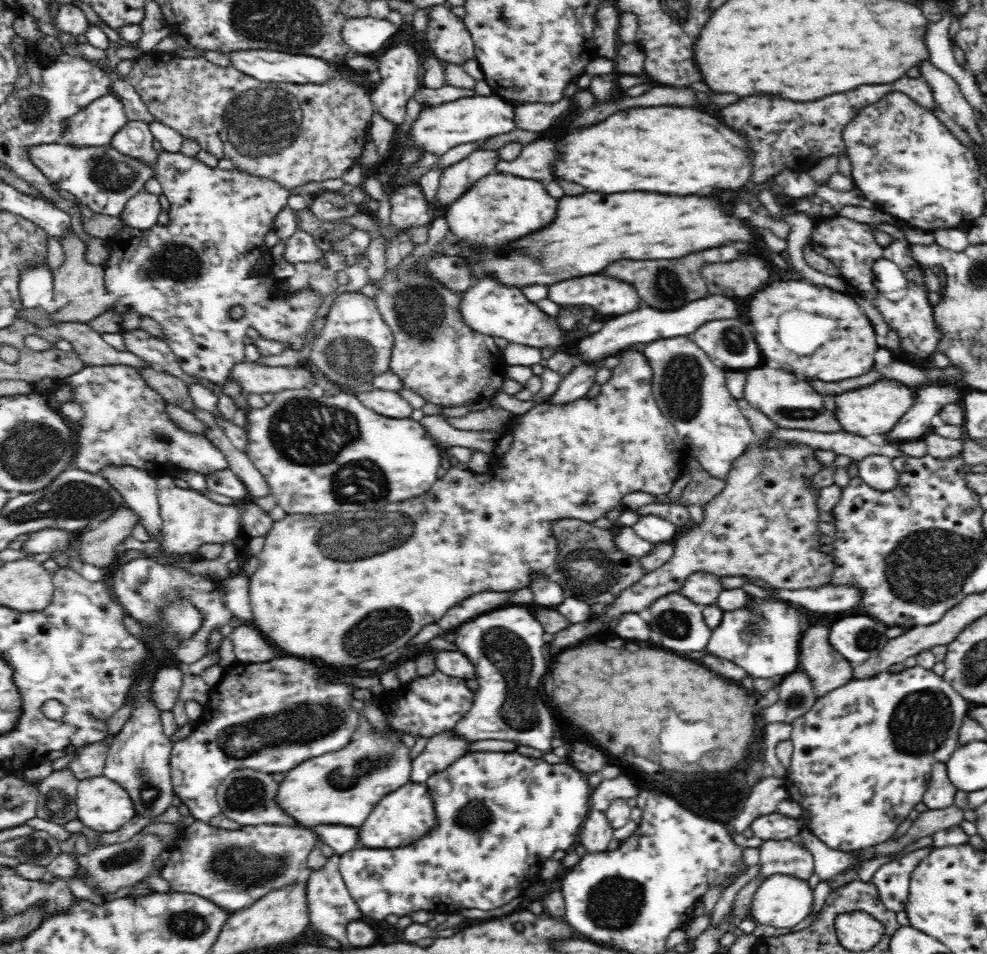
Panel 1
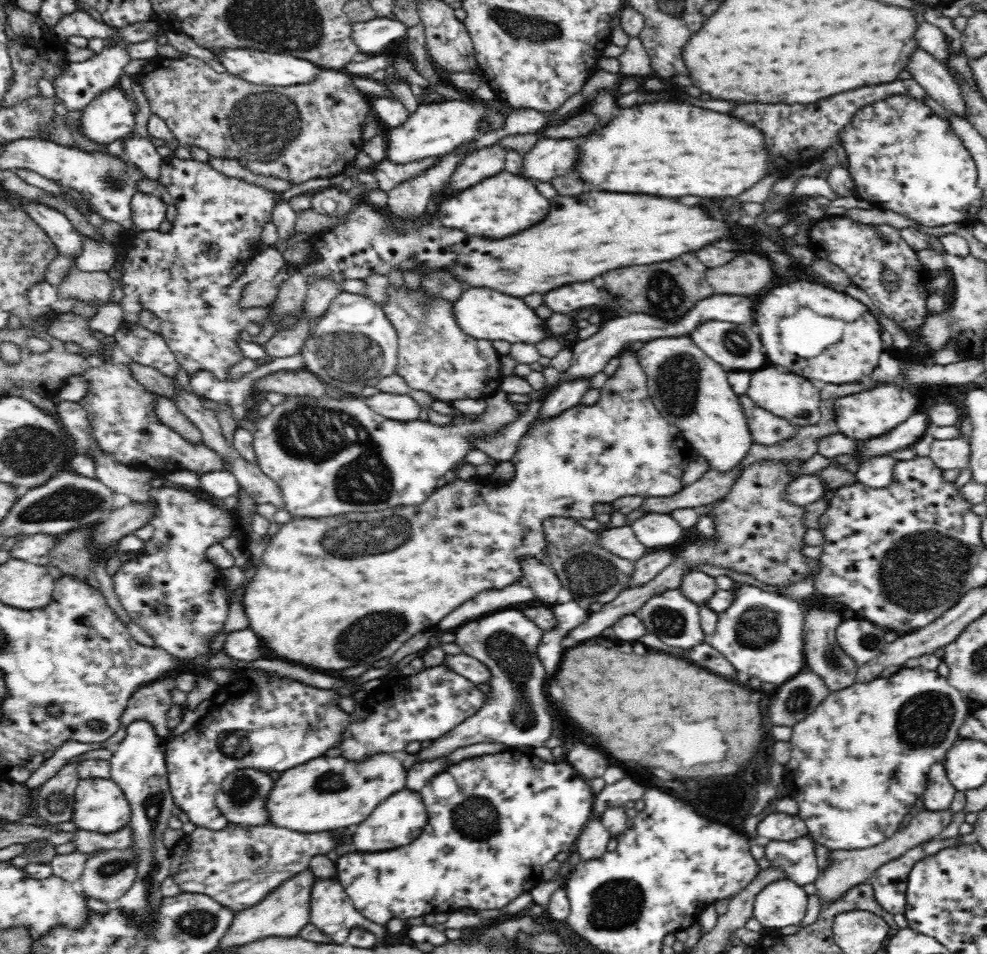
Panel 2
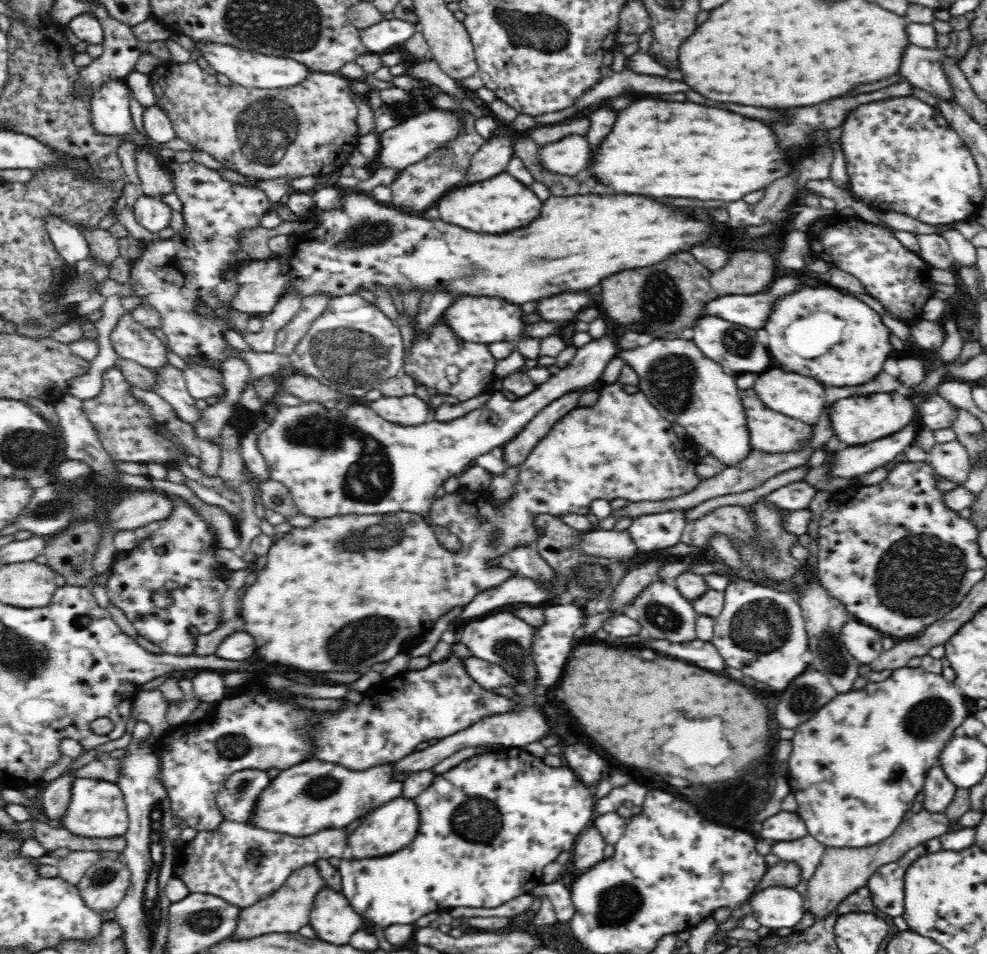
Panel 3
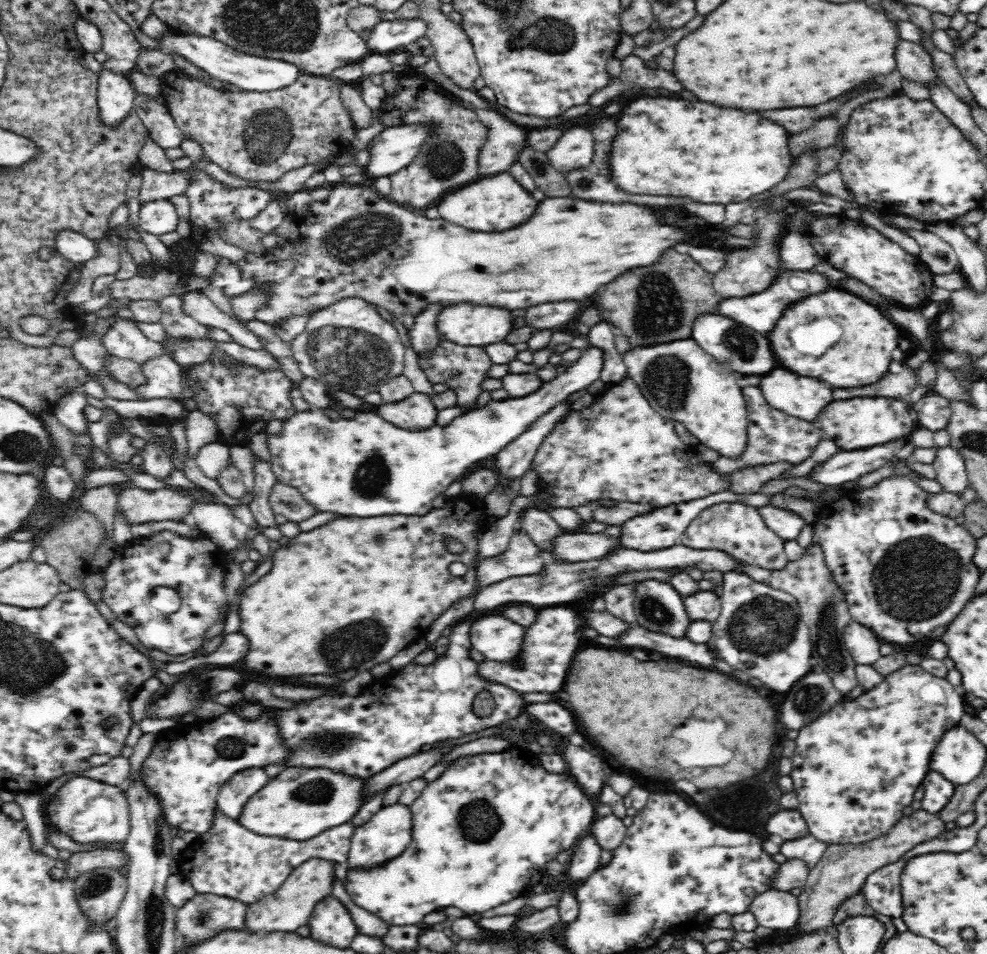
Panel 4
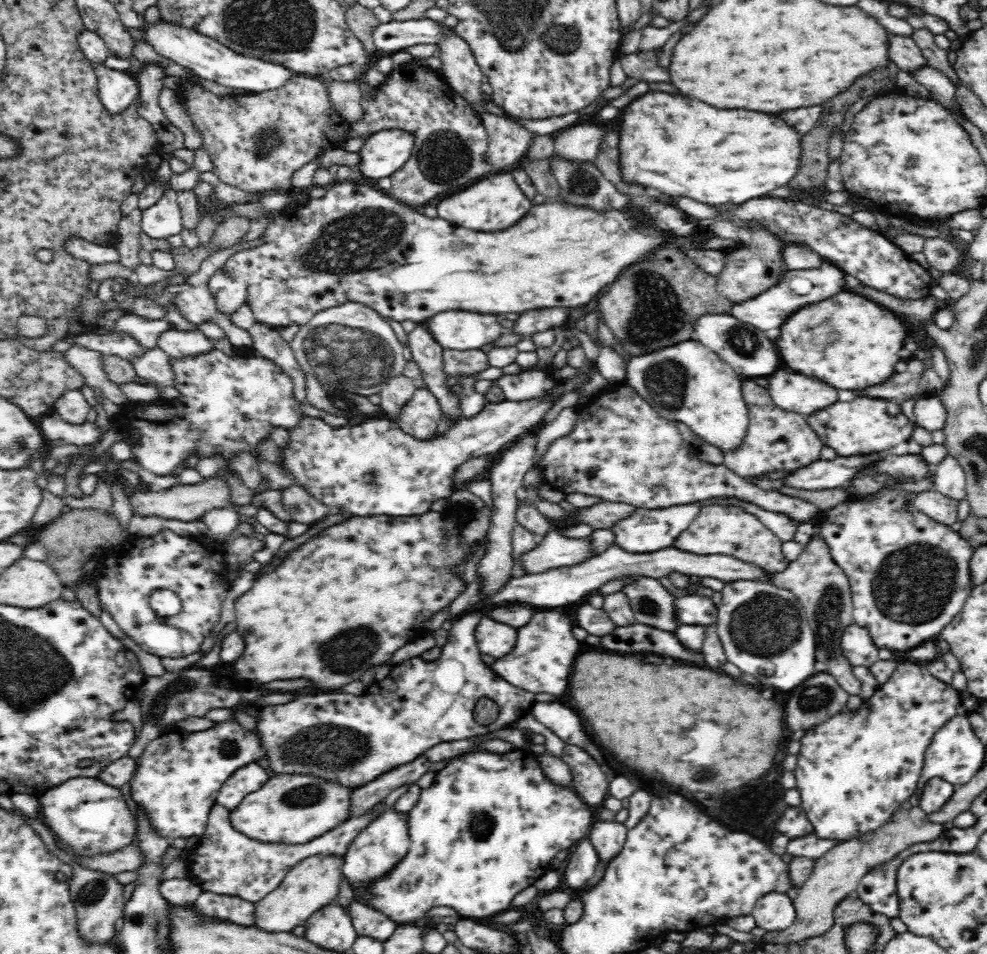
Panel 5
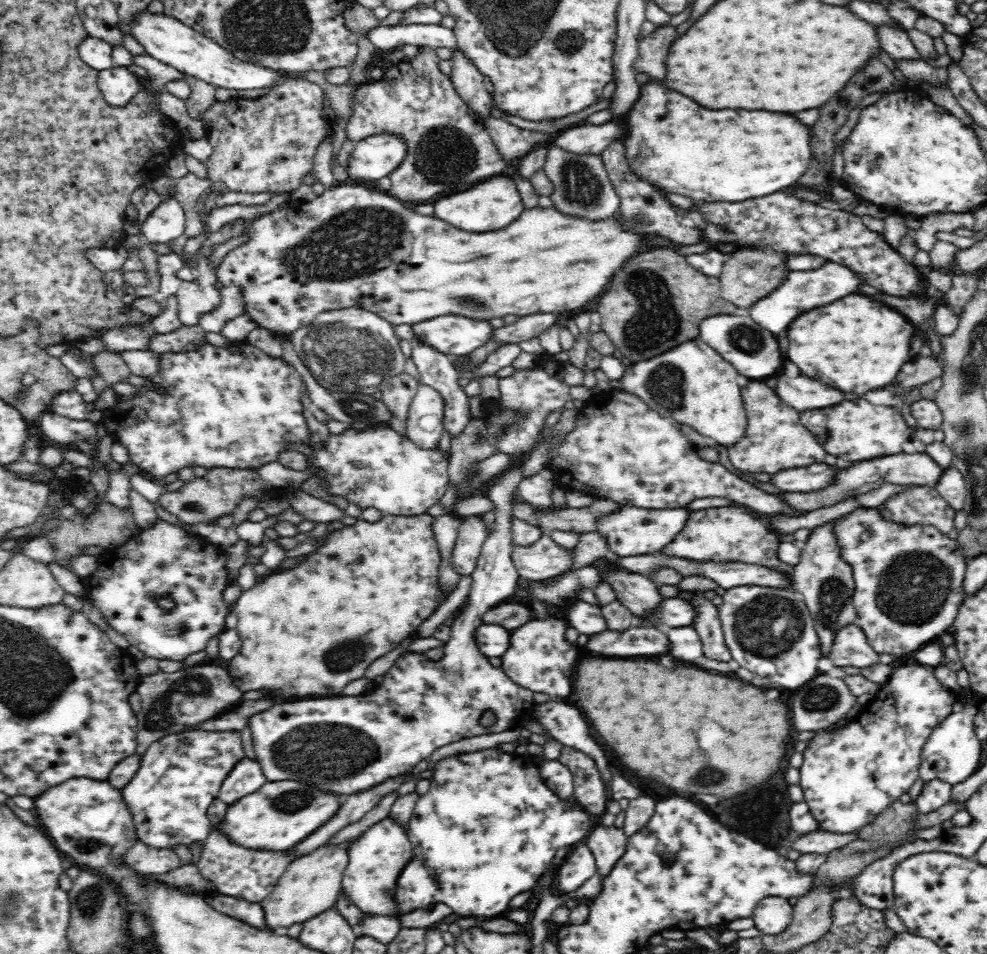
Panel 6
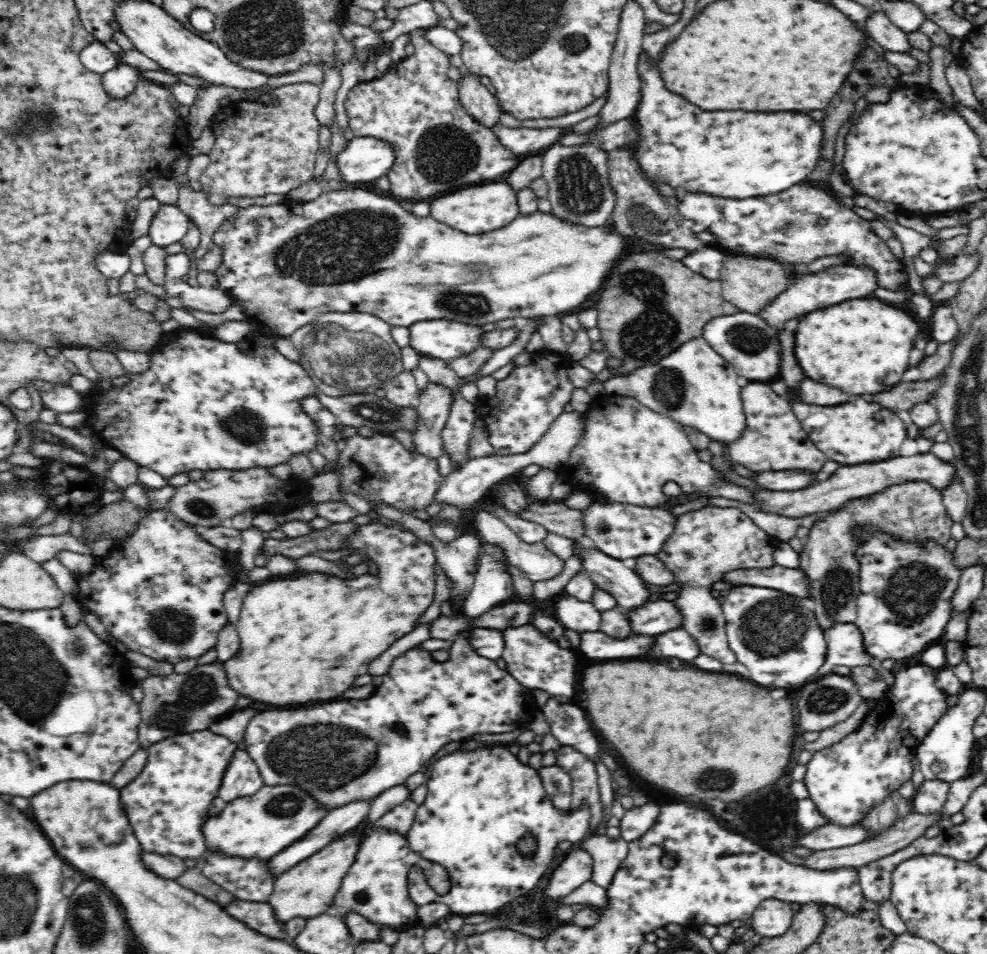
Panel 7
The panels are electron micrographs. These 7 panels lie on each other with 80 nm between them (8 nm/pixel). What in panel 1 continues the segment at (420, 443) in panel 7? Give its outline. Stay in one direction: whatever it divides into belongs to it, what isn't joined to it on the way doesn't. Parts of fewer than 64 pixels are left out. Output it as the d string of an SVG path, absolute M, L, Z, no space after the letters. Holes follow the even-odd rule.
M372 389L355 394L358 400L372 411L396 419L412 419L414 408L400 393L389 390Z

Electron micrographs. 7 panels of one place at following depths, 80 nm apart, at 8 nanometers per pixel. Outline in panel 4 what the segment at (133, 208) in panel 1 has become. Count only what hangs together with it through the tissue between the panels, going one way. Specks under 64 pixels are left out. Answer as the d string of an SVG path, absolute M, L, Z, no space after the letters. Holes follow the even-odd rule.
M169 196L141 204L140 228L154 236L176 231L180 220L178 211Z

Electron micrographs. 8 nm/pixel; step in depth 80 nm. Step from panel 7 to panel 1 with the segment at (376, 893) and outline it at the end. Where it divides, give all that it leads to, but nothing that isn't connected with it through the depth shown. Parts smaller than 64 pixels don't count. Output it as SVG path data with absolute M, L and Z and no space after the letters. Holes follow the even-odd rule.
M424 783L403 784L398 790L387 794L370 812L368 818L356 829L359 847L387 848L408 845L414 840L428 834L436 824L434 803Z

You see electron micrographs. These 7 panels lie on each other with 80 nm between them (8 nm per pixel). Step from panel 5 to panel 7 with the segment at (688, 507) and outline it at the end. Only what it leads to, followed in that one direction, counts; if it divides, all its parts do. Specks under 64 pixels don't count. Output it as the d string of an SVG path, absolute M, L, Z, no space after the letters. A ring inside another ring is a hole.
M594 500L583 511L582 541L619 561L643 555L656 555L662 551L666 540L672 534L676 520L677 518L672 516L669 509Z

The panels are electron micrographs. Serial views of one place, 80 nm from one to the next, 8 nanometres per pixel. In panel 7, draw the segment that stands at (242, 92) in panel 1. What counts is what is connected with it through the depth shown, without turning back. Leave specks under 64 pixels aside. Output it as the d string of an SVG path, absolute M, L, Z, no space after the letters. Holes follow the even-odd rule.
M310 82L286 84L276 87L271 94L276 95L279 104L268 105L256 101L234 101L221 107L216 113L210 126L215 134L215 142L209 152L210 164L202 172L200 191L206 198L218 198L220 202L229 202L230 198L256 198L266 194L285 194L292 188L298 188L314 176L316 166L316 152L320 146L320 122L314 115L314 108L318 104L321 85Z

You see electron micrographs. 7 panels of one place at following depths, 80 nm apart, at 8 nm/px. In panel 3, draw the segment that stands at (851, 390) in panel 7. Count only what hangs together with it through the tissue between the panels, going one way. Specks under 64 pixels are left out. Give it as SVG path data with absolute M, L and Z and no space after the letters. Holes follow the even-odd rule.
M830 286L830 288L802 288L800 292L782 298L774 306L771 314L772 318L766 324L766 332L770 332L770 352L774 350L772 356L776 358L776 362L780 366L786 366L786 370L798 372L802 376L812 376L818 382L824 382L830 386L856 386L856 384L866 384L866 382L874 380L882 372L882 366L892 350L890 330L888 330L888 326L884 326L880 314L874 312L868 304L856 300L854 296L834 290L834 286ZM802 308L806 312L810 312L810 308L812 308L816 312L836 316L846 322L846 326L840 334L840 342L832 344L824 354L820 354L816 358L802 358L784 344L784 328L794 322L798 310L802 310Z

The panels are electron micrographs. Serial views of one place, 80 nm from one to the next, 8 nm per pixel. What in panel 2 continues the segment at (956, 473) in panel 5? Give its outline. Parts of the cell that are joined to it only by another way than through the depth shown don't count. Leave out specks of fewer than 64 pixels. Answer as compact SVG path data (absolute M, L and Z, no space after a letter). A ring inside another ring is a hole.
M958 437L955 440L934 440L929 457L943 472L962 472L970 468L970 454L971 446Z

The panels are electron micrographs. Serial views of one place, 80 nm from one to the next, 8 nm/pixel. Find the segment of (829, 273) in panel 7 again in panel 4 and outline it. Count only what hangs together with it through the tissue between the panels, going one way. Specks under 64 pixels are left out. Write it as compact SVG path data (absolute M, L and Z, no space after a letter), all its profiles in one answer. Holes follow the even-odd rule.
M784 270L784 274L780 274L778 280L770 288L766 288L766 292L742 298L724 299L715 312L736 320L740 324L746 324L746 326L750 326L750 328L754 328L758 332L770 332L790 304L794 304L798 300L804 300L804 298L808 298L812 294L826 292L831 286L831 281L828 275L818 271Z

